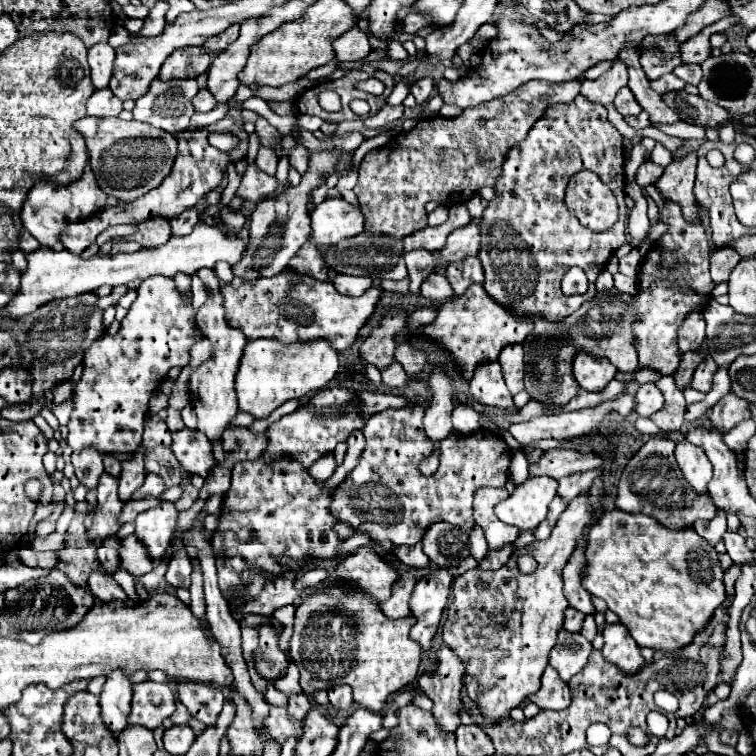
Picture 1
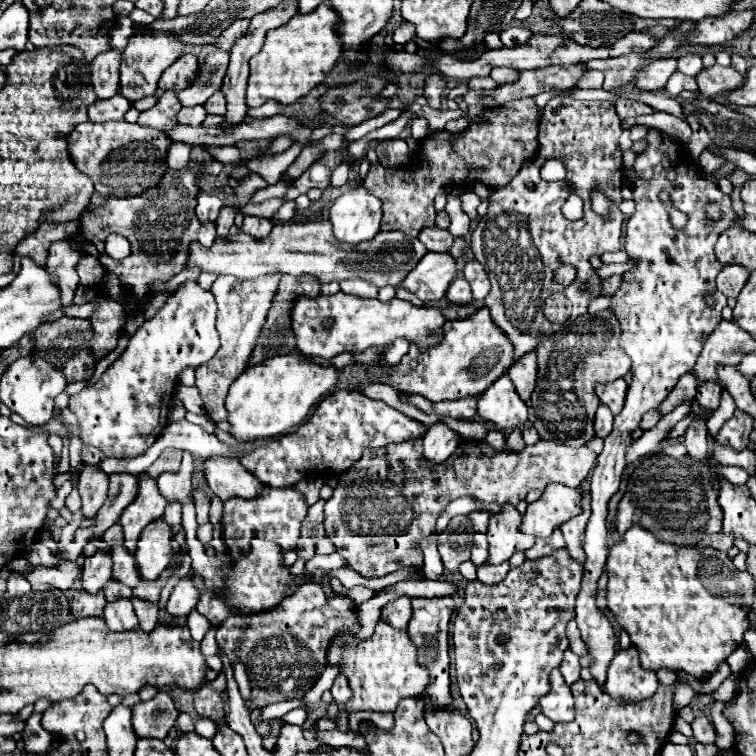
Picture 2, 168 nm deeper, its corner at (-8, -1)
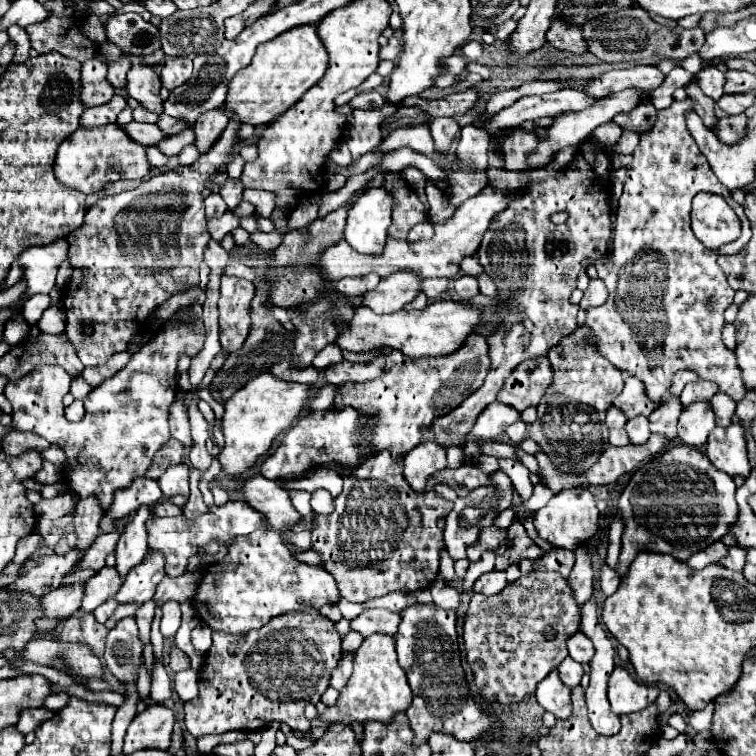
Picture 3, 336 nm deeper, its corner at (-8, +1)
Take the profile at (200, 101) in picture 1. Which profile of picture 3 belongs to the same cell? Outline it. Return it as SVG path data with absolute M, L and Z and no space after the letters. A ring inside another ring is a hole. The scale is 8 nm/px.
M159 115L159 121L157 121L157 127L163 131L165 137L173 137L177 133L181 133L185 129L185 125L181 125L181 121L173 121L173 117L169 115Z

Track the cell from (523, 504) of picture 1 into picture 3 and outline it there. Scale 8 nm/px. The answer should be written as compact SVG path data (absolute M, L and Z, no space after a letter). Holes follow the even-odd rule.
M583 487L563 489L561 493L553 495L551 501L533 515L533 523L539 537L545 539L549 545L575 551L579 545L585 545L595 537L599 529L599 509L589 489L583 489Z

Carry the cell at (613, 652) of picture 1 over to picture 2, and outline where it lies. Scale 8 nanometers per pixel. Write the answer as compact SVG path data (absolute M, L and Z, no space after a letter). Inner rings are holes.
M631 645L629 649L619 649L615 653L603 687L615 699L639 701L653 695L659 687L659 681L653 671L641 667L639 651L635 645Z

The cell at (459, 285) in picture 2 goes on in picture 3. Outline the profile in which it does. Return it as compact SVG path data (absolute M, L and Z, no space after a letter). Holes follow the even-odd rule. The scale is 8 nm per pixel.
M467 275L455 279L455 291L457 291L457 295L459 295L461 301L469 301L469 299L473 299L475 295L479 295L477 279L467 277Z

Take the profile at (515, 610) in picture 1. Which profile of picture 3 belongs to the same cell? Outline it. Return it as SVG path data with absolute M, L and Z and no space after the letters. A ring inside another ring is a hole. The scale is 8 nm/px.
M533 571L509 583L497 597L473 593L465 615L463 641L479 695L491 703L517 705L525 695L535 693L537 683L567 657L567 639L577 629L579 609L561 573Z

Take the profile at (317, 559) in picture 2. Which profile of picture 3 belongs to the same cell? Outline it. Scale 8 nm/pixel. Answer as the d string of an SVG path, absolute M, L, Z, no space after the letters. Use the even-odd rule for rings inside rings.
M340 597L337 606L339 607L343 618L348 620L353 620L365 610L365 608L360 603L348 602L343 597Z

